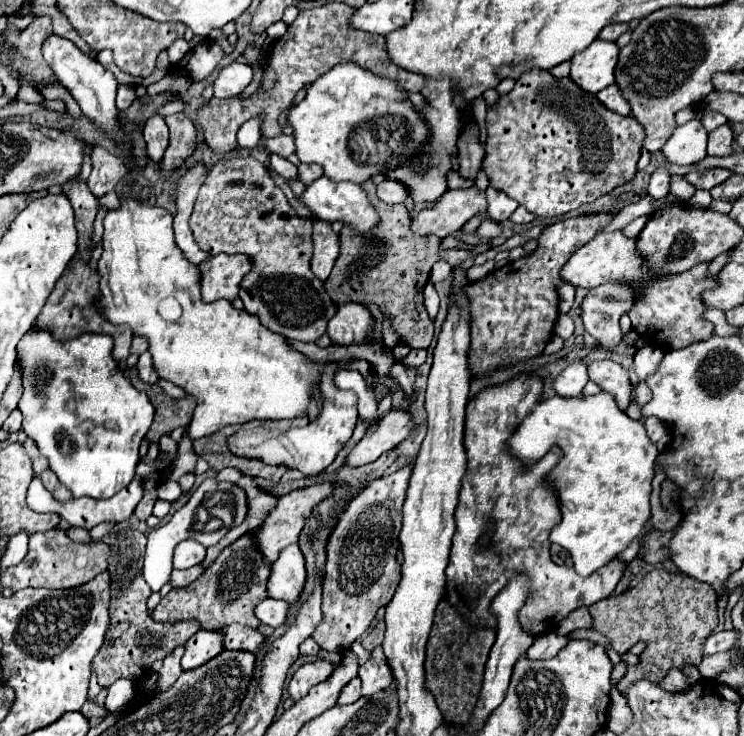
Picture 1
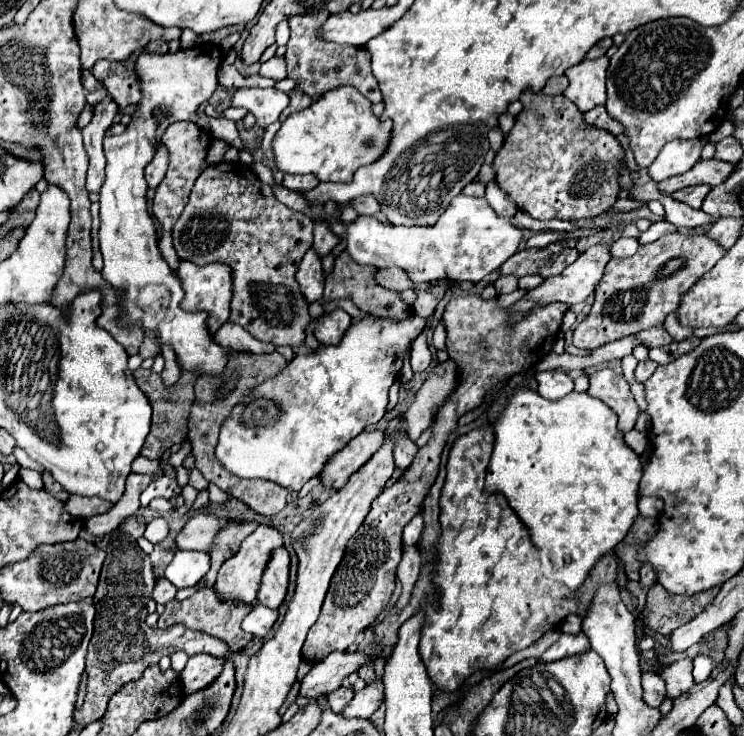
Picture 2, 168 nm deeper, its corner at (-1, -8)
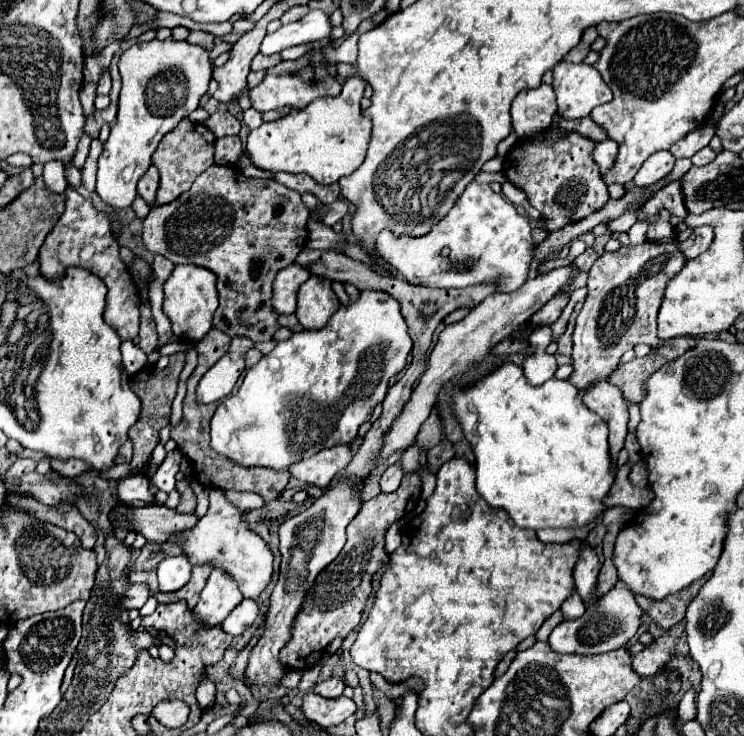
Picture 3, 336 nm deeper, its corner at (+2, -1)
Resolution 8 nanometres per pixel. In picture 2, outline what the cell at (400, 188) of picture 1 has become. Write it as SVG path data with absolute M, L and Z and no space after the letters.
M367 195L367 197L357 197L357 199L353 201L353 207L355 207L355 211L357 211L359 215L375 215L375 213L379 213L379 203L377 203L375 197L371 197L371 195Z

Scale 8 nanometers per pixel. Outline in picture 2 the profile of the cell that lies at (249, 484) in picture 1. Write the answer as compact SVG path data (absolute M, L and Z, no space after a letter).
M229 523L225 525L225 529L215 537L213 545L211 545L211 551L209 551L209 557L211 557L211 569L209 573L191 589L183 589L183 591L177 591L175 595L175 601L183 601L187 597L191 597L195 591L199 591L201 587L213 587L215 585L215 579L217 579L217 571L219 567L229 559L233 557L237 551L239 551L239 545L243 543L243 539L255 531L257 523Z

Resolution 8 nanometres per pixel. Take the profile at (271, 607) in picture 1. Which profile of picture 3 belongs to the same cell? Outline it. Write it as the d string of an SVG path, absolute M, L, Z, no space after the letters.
M242 600L240 606L236 606L232 610L232 614L222 622L224 626L224 632L232 634L232 636L240 636L244 634L246 628L250 628L254 624L254 620L258 618L260 614L260 608L258 608L258 602L254 600Z

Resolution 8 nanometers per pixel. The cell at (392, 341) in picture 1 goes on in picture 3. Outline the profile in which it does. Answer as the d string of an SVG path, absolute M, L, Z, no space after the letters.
M296 262L280 270L274 282L274 298L272 298L272 306L278 314L292 314L296 310L298 288L308 278L310 278L308 270L304 270L302 266L296 266Z

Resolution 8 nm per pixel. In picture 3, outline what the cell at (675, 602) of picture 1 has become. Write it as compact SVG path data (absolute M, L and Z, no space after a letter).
M706 574L704 578L692 582L688 588L668 596L668 598L662 598L662 600L650 600L650 598L644 598L644 596L636 596L636 602L638 604L650 604L646 608L648 616L660 626L660 628L670 628L674 626L680 618L684 618L686 614L686 608L688 608L688 602L692 602L692 598L700 592L700 588L706 584L710 576Z

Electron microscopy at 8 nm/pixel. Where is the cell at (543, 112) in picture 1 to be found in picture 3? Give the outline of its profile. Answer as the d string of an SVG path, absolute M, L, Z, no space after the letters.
M554 114L548 130L518 140L508 152L502 168L508 182L520 188L528 196L528 202L542 214L548 230L560 230L570 222L578 222L600 210L610 200L608 188L604 186L602 174L592 158L596 142L576 132L560 132L558 122L560 114Z

